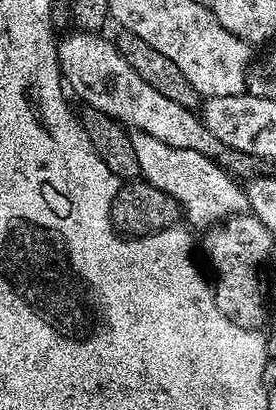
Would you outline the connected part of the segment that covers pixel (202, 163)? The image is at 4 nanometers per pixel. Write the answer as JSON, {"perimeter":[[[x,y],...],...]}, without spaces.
{"perimeter":[[[138,131],[132,132],[130,136],[134,155],[137,155],[139,177],[172,196],[178,203],[185,221],[187,217],[186,224],[192,230],[213,229],[236,215],[248,212],[249,206],[244,186],[242,184],[239,186],[219,166],[220,162],[216,158],[206,157],[197,151],[189,151],[181,147],[169,147],[169,143],[161,143],[161,139],[153,139],[151,135]]]}

